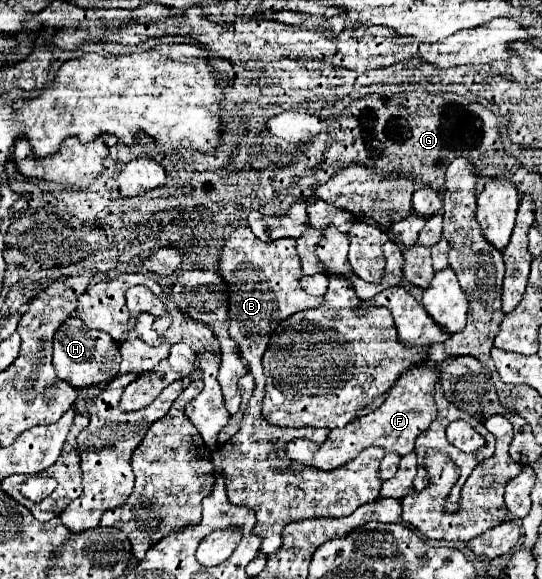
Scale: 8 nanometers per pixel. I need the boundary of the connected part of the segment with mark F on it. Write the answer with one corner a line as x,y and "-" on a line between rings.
422,362
408,368
396,384
390,388
388,398
370,414
350,422
344,428
330,430
326,442
318,446
308,439
294,439
286,445
286,455
297,464
314,466
320,470
332,470
354,458
360,450
368,446
382,446
384,450
394,450
398,454
408,454
414,450
414,440
434,422
434,386
438,382
438,366
432,362

